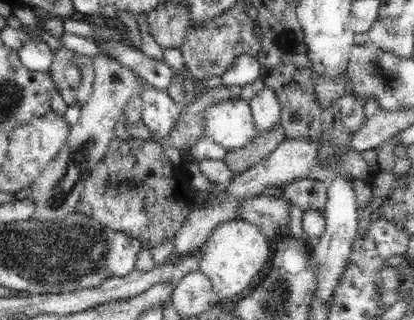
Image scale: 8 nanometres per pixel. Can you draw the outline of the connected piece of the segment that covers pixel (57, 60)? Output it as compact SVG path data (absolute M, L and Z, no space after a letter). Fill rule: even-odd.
M62 45L56 52L53 52L53 59L48 70L55 90L60 93L67 106L76 102L77 89L82 80L82 72L74 62L76 53Z

